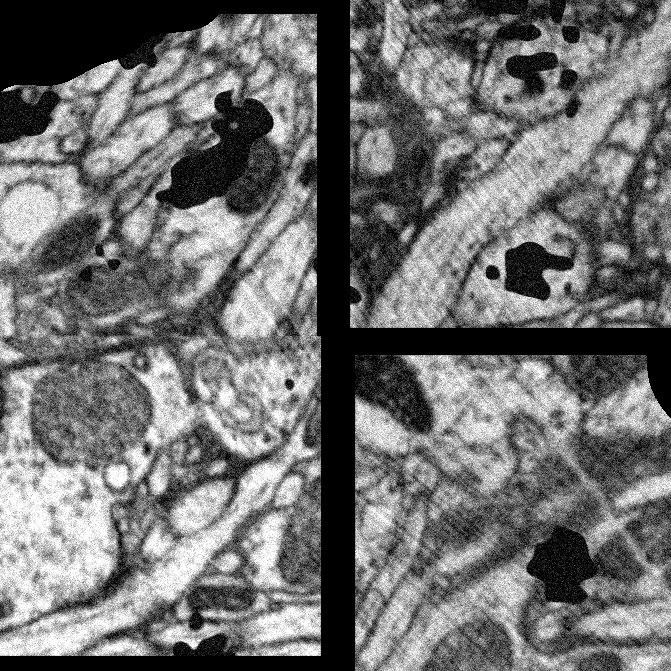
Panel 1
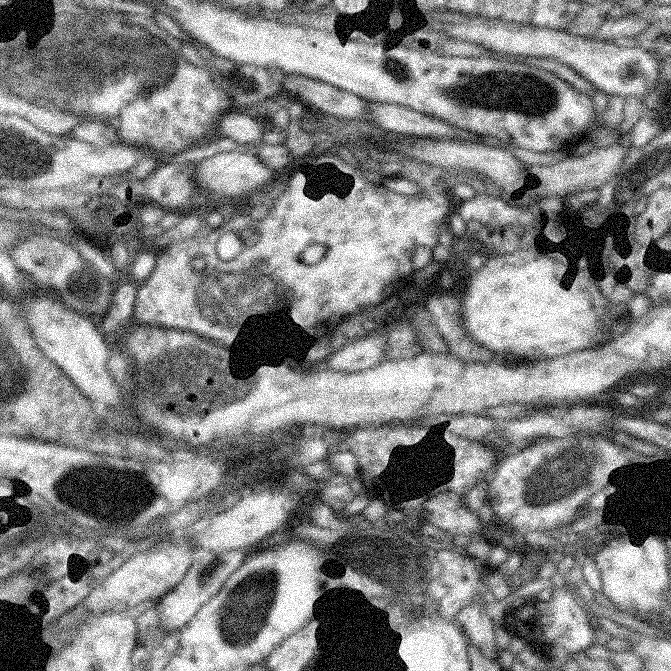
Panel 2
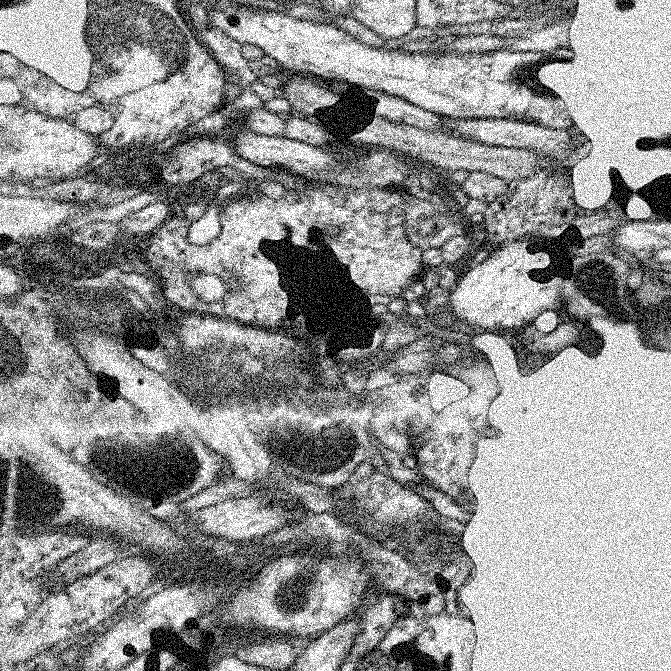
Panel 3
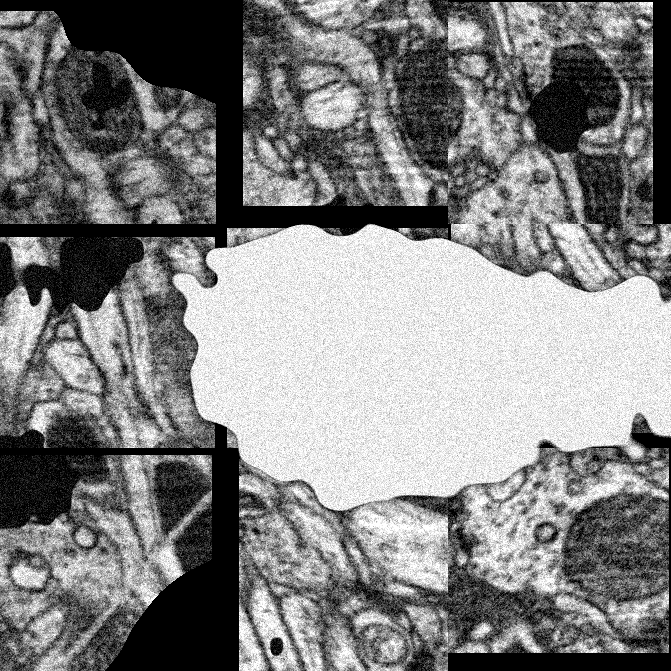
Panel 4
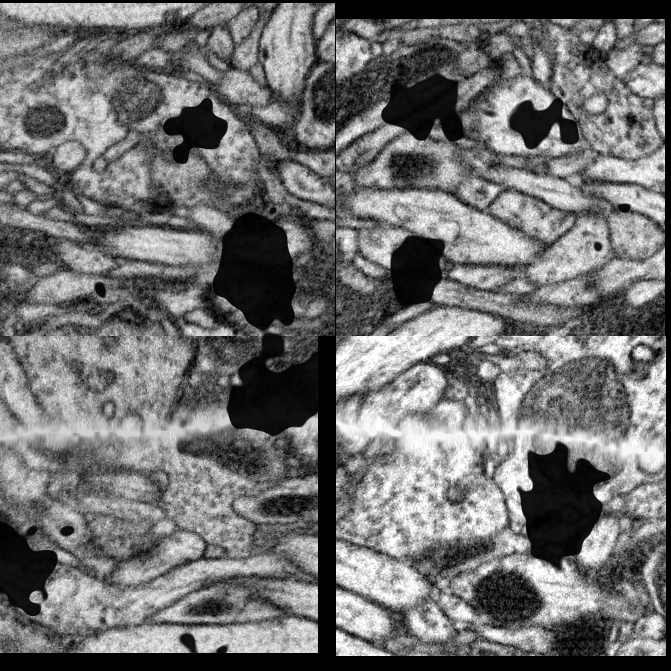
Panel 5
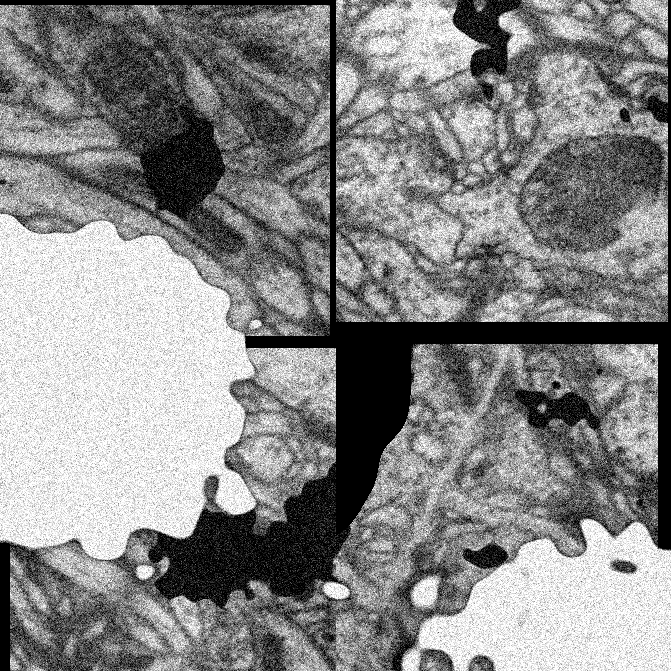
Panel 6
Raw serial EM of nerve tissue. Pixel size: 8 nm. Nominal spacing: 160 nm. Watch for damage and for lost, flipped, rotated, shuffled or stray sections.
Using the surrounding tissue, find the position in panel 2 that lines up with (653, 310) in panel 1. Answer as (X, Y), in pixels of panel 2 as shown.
(474, 196)

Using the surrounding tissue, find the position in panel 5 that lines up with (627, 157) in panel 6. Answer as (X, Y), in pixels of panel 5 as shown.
(589, 374)

